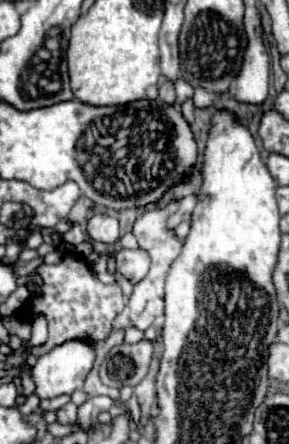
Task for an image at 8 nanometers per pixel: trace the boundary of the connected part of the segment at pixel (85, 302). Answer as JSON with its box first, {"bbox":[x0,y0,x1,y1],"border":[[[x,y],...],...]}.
{"bbox":[25,254,125,358],"border":[[[65,254],[59,264],[43,262],[35,272],[41,276],[41,284],[27,282],[31,298],[27,302],[25,314],[33,320],[37,316],[45,316],[49,322],[49,338],[41,348],[31,348],[31,354],[39,358],[69,340],[97,344],[111,334],[115,316],[125,308],[125,298],[117,284],[101,284],[91,264],[79,254]]]}

